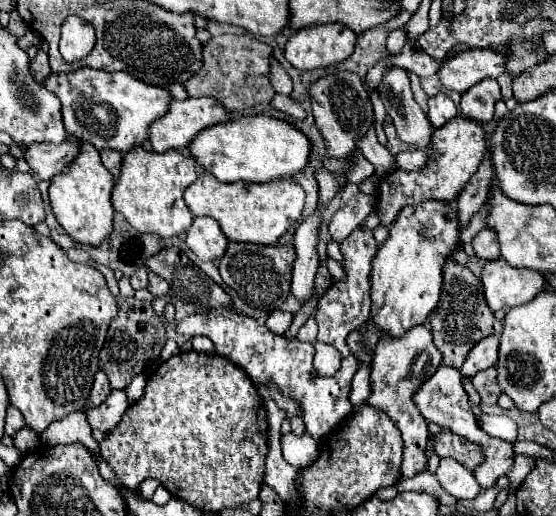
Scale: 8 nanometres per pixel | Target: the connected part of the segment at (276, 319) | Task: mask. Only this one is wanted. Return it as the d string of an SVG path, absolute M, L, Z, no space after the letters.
M275 309L271 315L269 315L269 319L265 321L265 325L273 331L273 333L279 333L279 335L283 335L289 327L291 327L291 321L293 321L293 313L289 313L289 311L281 311L281 309Z

